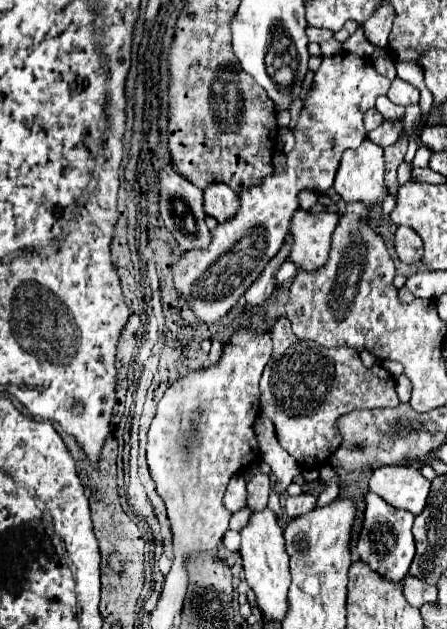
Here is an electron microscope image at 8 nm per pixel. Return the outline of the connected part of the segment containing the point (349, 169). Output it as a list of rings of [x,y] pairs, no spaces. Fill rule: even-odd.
[[[365,138],[359,148],[343,152],[343,158],[341,158],[333,188],[345,202],[361,200],[361,202],[373,206],[375,202],[381,202],[387,196],[387,188],[385,188],[385,182],[383,182],[383,172],[385,172],[383,148],[373,144],[369,138]]]

